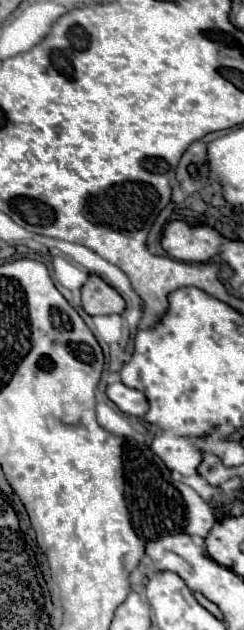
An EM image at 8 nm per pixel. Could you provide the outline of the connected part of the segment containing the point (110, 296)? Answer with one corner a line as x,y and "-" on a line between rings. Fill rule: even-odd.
90,274
88,282
82,286
82,308
90,314
122,314
126,304
124,298
108,286
100,276

